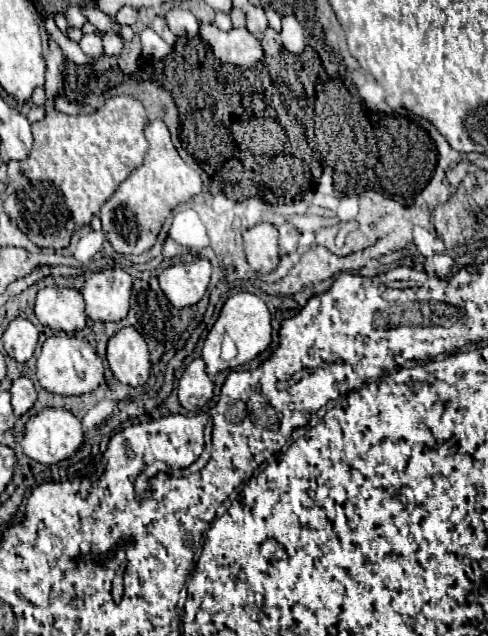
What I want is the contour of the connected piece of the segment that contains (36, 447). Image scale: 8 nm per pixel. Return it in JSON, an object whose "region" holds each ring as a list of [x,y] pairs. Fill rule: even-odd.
{"region":[[[44,408],[36,416],[32,416],[26,422],[26,434],[22,440],[22,450],[28,458],[40,462],[40,464],[56,464],[66,458],[70,458],[84,442],[84,432],[80,420],[62,408]]]}

